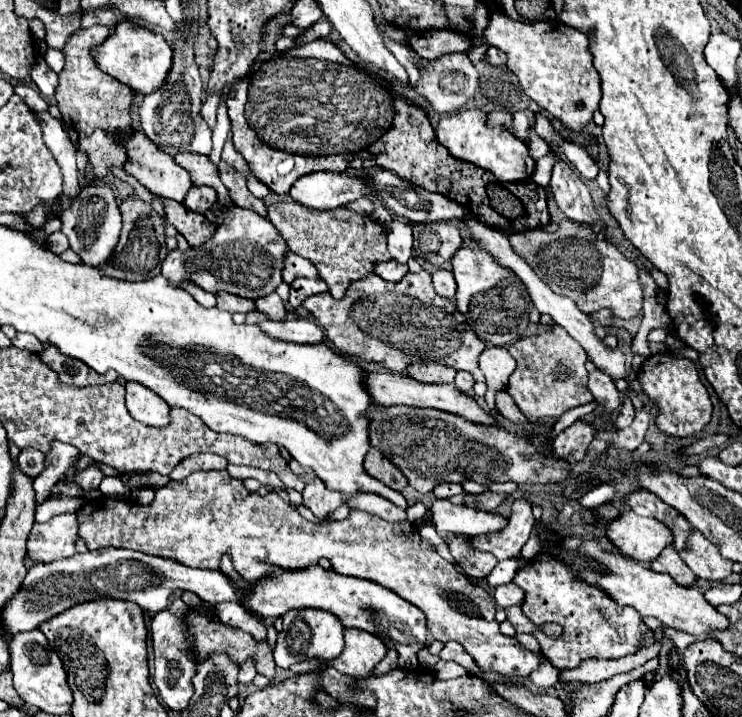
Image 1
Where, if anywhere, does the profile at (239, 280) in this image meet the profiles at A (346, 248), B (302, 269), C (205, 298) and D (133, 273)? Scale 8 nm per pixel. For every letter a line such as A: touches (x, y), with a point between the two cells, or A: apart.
A: touches (278, 232)
B: touches (282, 265)
C: touches (197, 286)
D: touches (163, 261)

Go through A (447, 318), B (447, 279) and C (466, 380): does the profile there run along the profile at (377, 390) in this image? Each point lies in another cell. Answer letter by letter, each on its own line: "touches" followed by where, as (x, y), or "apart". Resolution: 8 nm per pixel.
A: touches (397, 373)
B: apart
C: touches (461, 390)

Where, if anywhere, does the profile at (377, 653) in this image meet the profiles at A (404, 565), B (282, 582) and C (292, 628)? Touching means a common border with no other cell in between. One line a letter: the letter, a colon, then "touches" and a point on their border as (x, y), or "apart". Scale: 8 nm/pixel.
A: apart
B: touches (371, 634)
C: touches (343, 647)

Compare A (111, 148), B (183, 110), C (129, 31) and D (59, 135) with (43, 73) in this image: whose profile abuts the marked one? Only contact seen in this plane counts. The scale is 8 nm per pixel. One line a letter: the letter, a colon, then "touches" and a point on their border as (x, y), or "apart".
A: touches (57, 85)
B: apart
C: apart
D: apart

